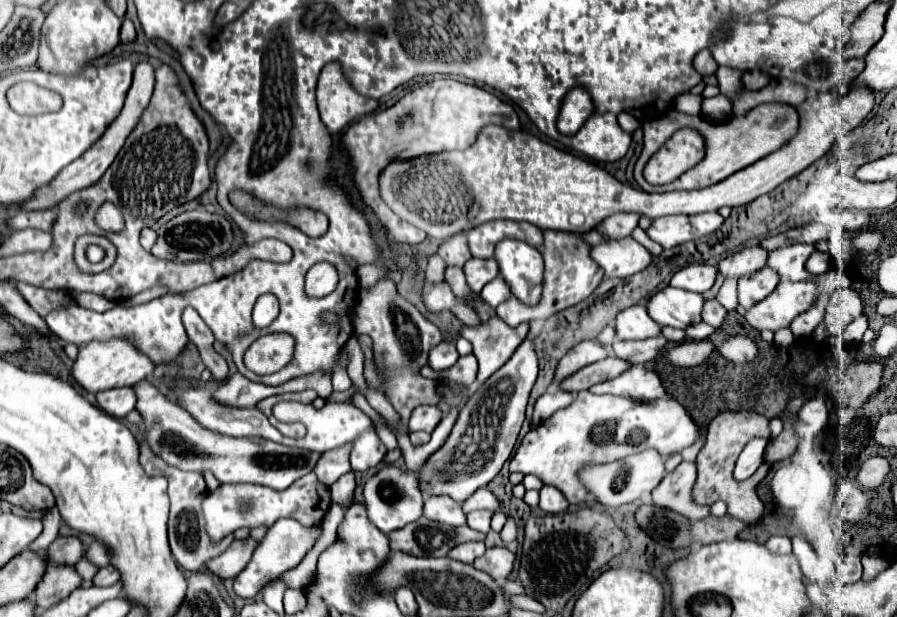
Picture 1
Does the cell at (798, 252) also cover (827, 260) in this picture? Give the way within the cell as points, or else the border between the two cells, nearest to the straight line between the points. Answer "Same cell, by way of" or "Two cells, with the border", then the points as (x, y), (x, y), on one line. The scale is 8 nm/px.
Two cells, with the border (814, 278), (805, 269), (805, 263), (814, 252), (825, 251)

